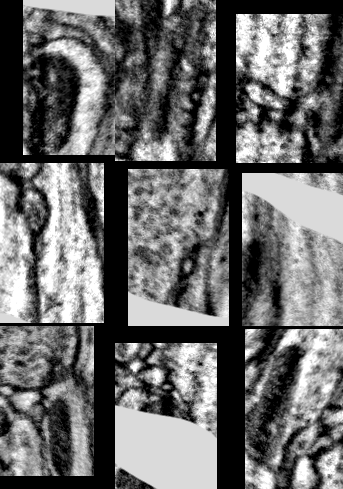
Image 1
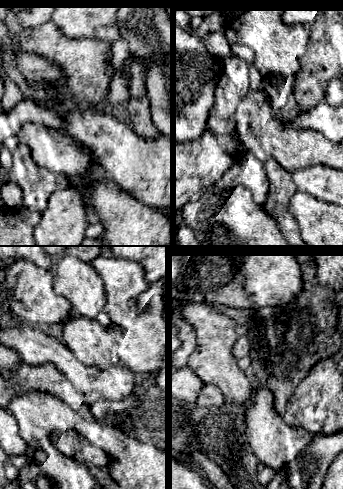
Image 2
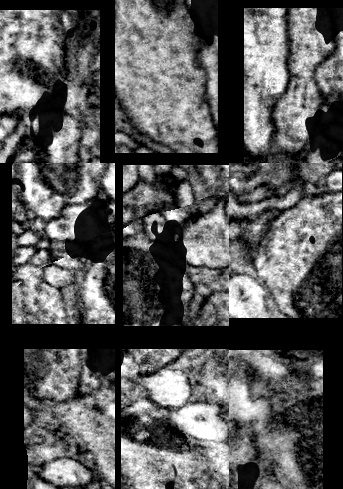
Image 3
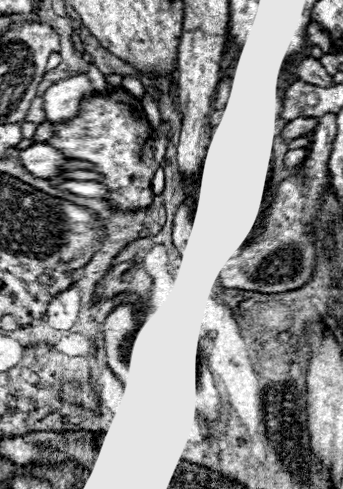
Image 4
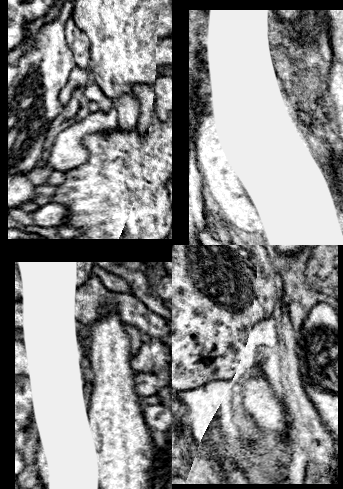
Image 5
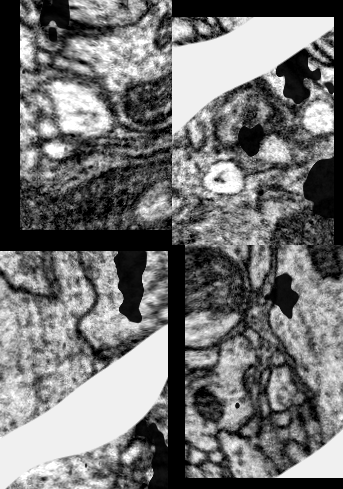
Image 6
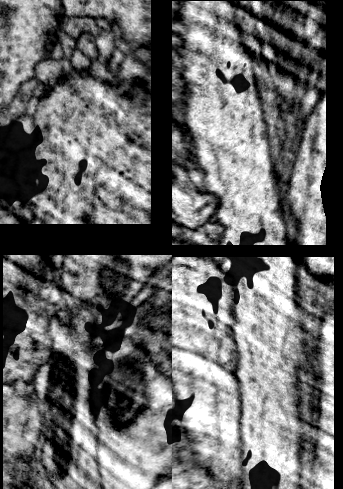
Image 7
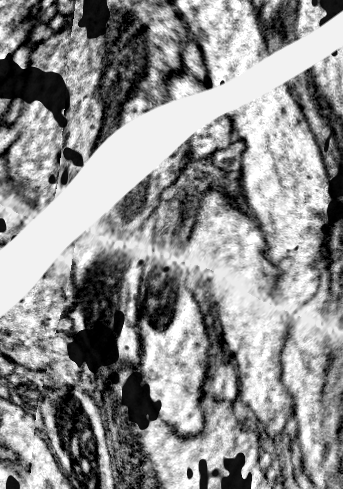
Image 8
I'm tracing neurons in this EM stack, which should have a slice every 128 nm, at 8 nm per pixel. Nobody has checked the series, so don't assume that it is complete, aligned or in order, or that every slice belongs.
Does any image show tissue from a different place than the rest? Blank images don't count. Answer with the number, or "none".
2

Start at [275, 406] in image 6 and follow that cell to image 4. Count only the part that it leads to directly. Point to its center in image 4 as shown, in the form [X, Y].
[63, 96]

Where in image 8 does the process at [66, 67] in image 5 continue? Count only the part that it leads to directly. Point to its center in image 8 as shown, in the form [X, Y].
[0, 1]

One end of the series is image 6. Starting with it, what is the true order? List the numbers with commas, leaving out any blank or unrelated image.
6, 3, 4, 5, 1, 7, 8

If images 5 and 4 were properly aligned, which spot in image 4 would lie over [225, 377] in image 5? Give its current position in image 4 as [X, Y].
[34, 314]

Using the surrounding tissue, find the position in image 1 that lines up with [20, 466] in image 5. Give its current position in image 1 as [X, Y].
[197, 259]

